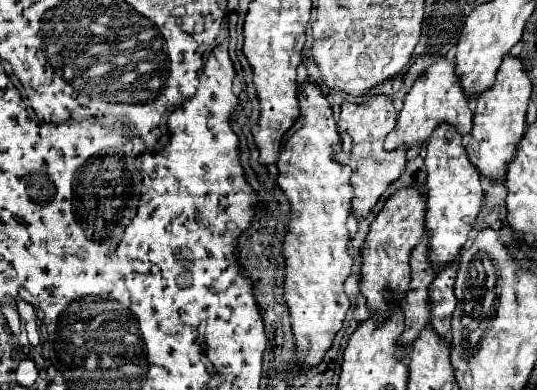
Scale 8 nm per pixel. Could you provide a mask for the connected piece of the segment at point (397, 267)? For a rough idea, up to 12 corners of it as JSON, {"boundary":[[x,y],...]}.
{"boundary":[[408,186],[386,198],[362,248],[362,282],[376,320],[382,290],[400,300],[408,258],[426,232],[426,196]]}

